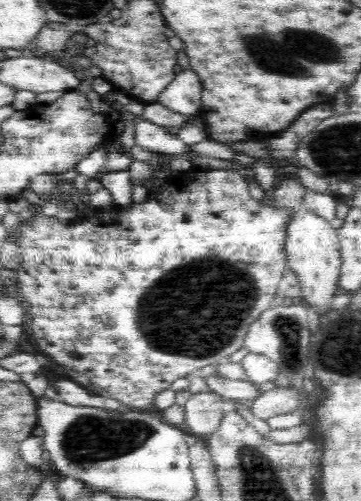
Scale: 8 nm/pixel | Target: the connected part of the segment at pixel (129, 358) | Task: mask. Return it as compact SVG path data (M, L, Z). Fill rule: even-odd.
M214 169L198 173L179 173L162 185L157 197L150 197L144 203L132 203L128 209L118 213L97 211L89 219L64 224L41 212L24 222L16 235L16 246L20 248L18 267L18 294L20 299L32 306L30 328L36 338L38 349L63 367L84 373L91 383L100 387L101 392L113 397L134 410L156 410L154 399L160 391L171 387L176 379L197 373L206 365L216 365L224 357L230 357L238 349L244 348L244 337L250 325L267 311L278 292L278 283L284 277L287 265L286 228L295 210L277 209L266 202L258 202L250 197L244 178L233 171Z

